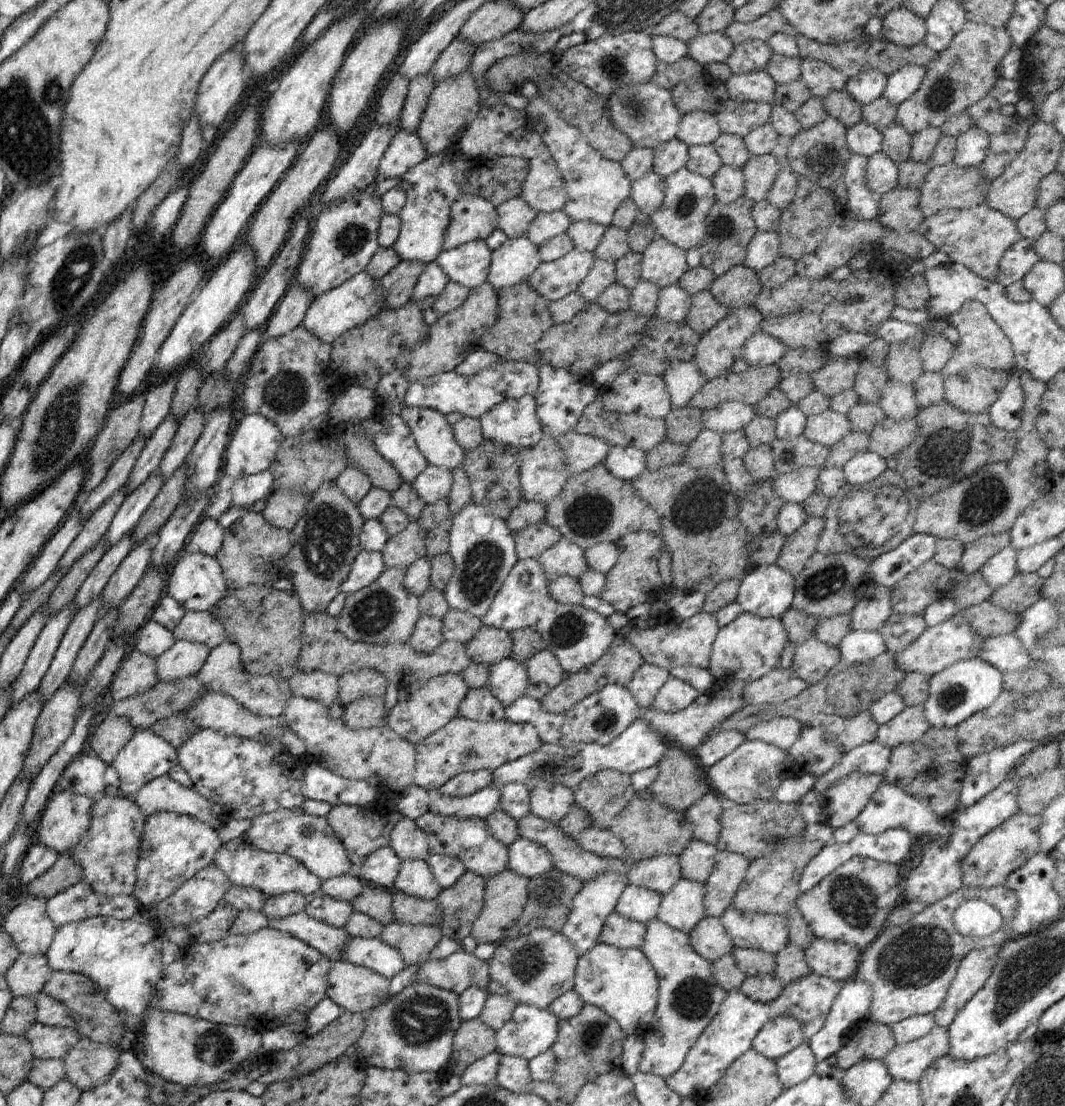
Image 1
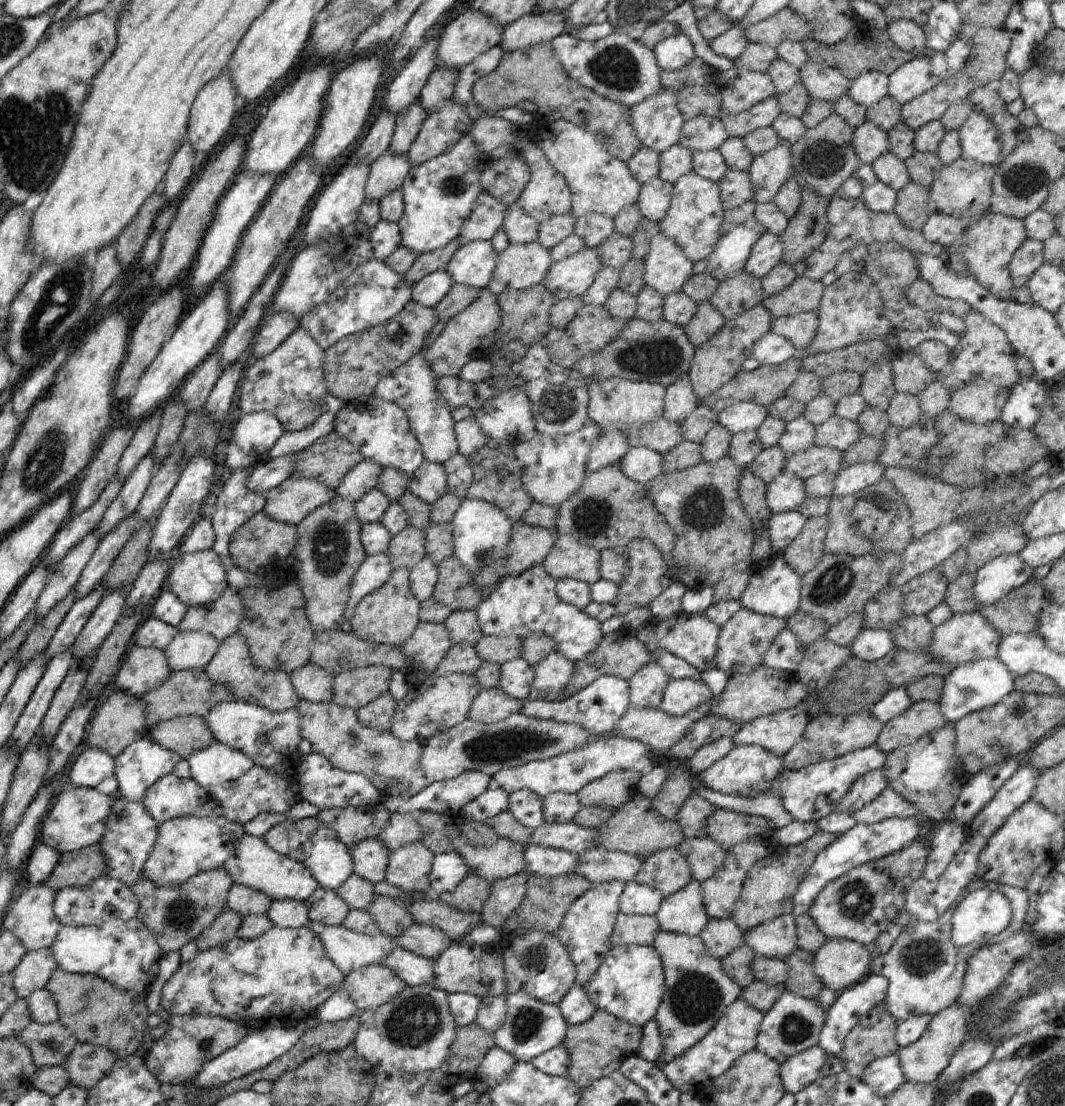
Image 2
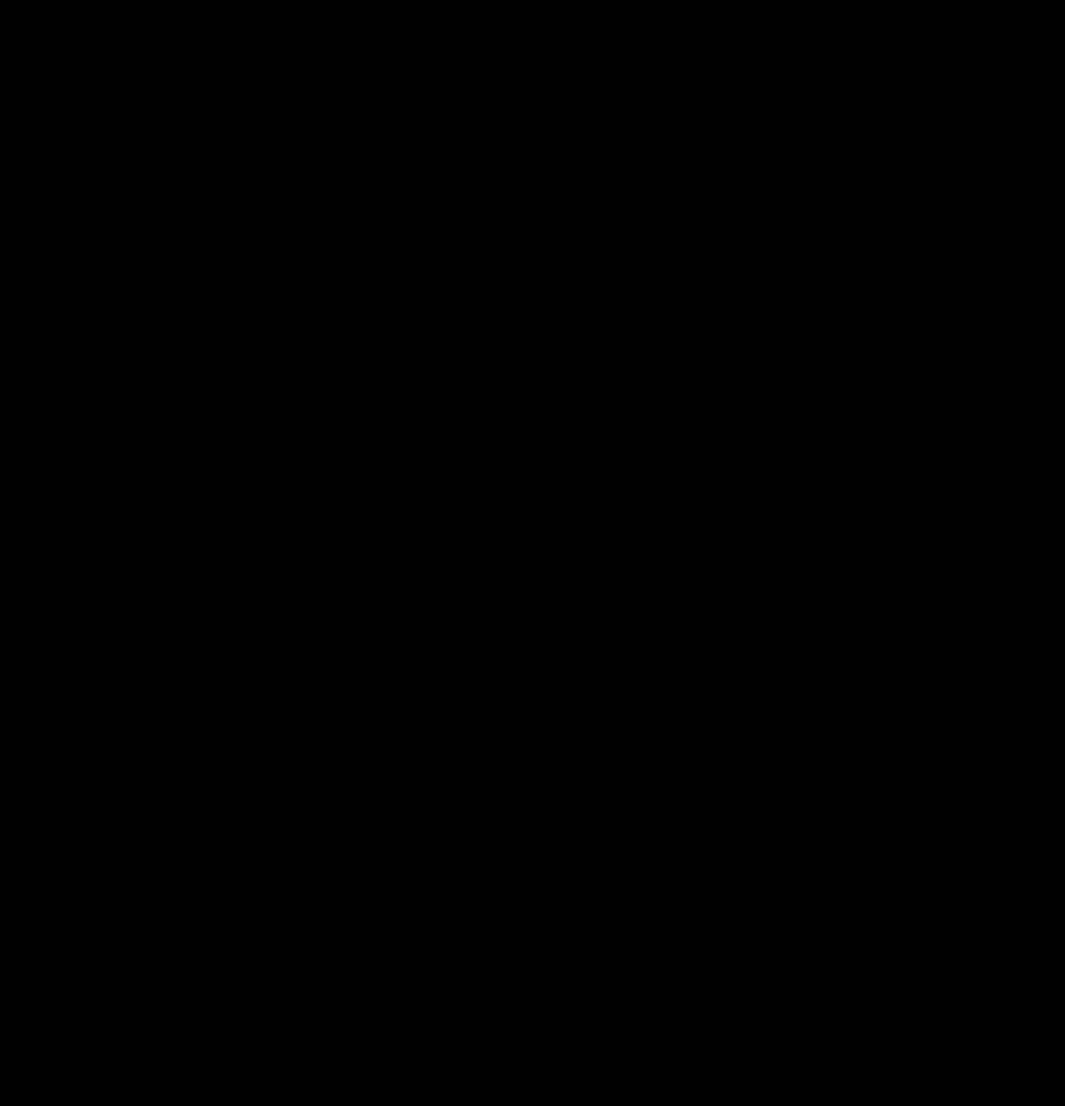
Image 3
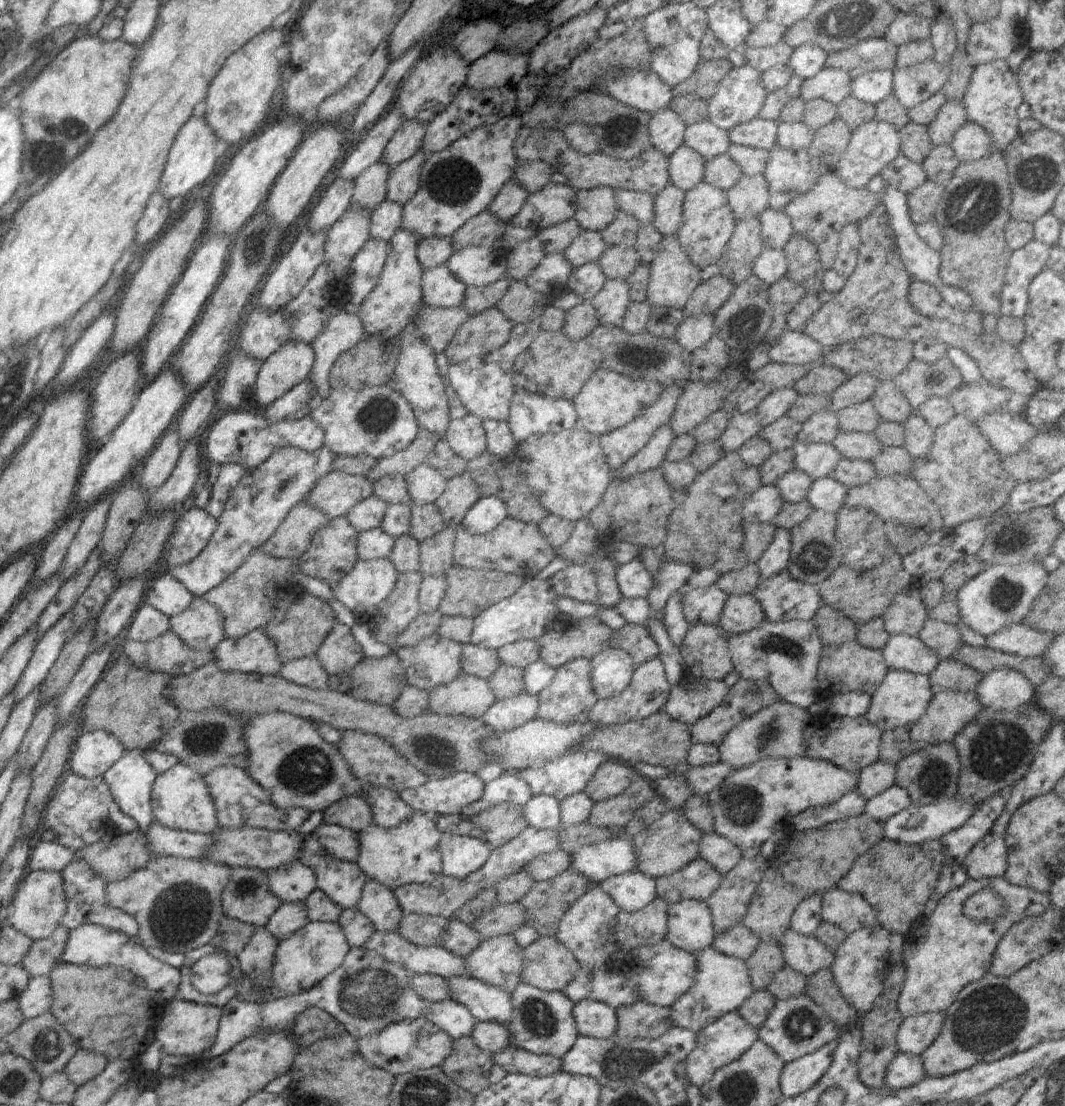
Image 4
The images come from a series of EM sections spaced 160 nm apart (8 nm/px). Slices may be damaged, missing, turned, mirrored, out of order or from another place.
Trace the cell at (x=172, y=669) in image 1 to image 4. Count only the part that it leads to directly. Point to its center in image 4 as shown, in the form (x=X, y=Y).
(x=202, y=626)

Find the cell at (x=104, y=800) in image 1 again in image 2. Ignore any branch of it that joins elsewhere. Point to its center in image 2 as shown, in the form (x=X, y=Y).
(x=131, y=832)

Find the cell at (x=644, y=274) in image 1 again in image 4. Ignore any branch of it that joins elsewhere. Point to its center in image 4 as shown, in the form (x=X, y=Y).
(x=673, y=278)

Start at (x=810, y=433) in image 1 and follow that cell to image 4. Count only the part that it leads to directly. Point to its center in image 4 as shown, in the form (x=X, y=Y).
(x=861, y=446)

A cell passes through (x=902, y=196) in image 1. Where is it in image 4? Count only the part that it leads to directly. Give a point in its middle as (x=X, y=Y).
(x=923, y=200)

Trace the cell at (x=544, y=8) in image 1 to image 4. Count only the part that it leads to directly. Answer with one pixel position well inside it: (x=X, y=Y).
(x=497, y=69)

